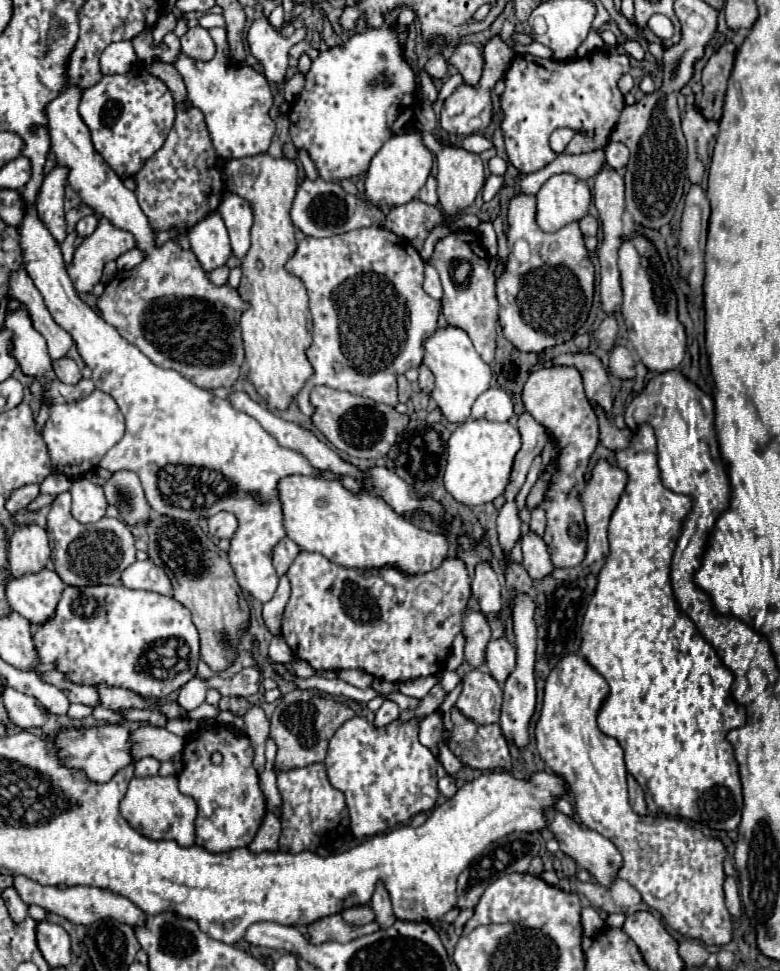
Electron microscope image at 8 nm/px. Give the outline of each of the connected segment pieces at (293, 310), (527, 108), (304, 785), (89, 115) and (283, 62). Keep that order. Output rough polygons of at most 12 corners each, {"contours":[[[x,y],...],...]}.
{"contours":[[[230,159],[254,211],[240,295],[250,383],[288,409],[314,373],[290,207],[296,165]],[[516,55],[500,95],[510,163],[524,175],[606,147],[628,55]],[[322,763],[278,773],[278,851],[332,845],[348,831],[344,795]],[[138,63],[84,89],[80,115],[118,177],[164,145],[176,103]],[[266,17],[248,31],[250,53],[274,85],[286,79],[290,45]]]}

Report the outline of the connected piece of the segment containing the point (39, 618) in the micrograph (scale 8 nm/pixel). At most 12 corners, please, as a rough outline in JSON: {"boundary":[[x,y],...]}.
{"boundary":[[54,569],[8,577],[6,601],[30,623],[52,619],[64,581]]}

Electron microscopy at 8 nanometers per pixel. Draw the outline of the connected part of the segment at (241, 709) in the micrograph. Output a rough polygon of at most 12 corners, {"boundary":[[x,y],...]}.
{"boundary":[[222,697],[218,707],[238,717],[252,707],[243,697]]}

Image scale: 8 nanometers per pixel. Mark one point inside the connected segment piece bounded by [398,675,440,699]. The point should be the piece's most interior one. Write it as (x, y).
(417, 688)

